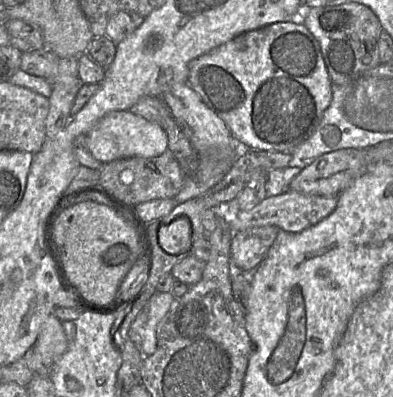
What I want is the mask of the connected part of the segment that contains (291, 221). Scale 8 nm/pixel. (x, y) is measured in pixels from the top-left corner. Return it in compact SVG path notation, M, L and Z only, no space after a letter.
M289 190L277 196L267 196L250 210L240 210L237 200L219 204L219 214L224 216L233 232L253 227L276 226L288 232L301 232L328 217L337 206L337 196L313 196Z

